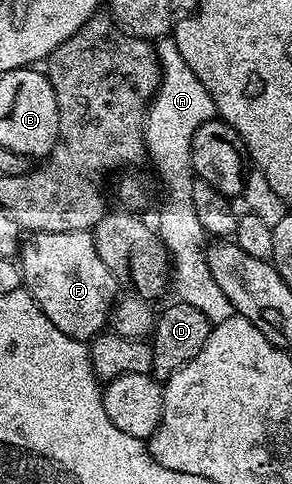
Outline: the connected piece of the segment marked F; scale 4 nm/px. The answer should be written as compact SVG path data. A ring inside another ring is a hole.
M90 231L29 234L19 247L19 265L24 289L59 332L92 340L109 326L113 304L119 297L119 283L107 264L99 260Z

